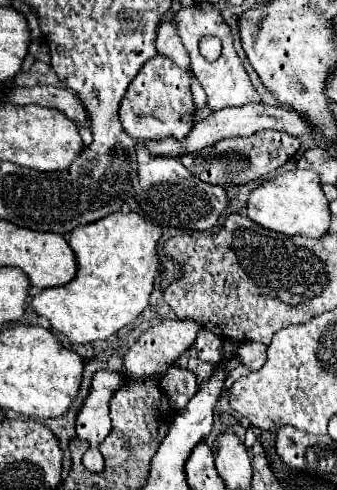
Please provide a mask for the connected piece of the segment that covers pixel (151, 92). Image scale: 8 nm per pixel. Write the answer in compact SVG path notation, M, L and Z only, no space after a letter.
M158 53L150 59L128 85L128 91L120 103L120 123L134 139L160 139L160 137L186 137L194 127L194 99L190 91L190 73L178 67L170 57Z

